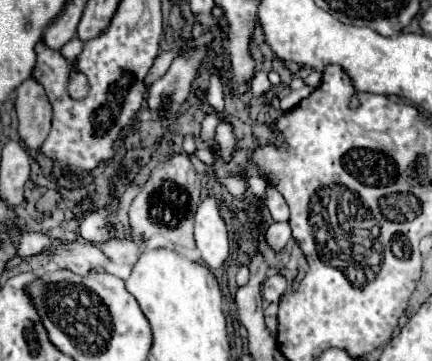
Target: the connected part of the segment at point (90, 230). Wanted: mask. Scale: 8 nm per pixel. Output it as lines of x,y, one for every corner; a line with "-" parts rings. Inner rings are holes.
107,209
93,211
79,225
79,237
89,243
99,243
99,245
111,241
111,231
113,231
111,213

